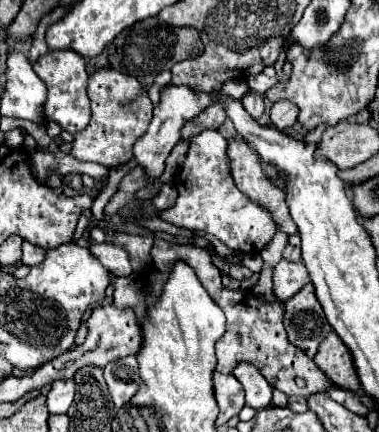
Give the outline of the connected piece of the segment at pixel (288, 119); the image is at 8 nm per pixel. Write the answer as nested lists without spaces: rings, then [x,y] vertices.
[[[285,99],[273,103],[273,107],[269,111],[271,123],[281,131],[291,127],[297,121],[297,115],[299,115],[299,107],[295,103],[291,103],[291,101],[285,101]]]

